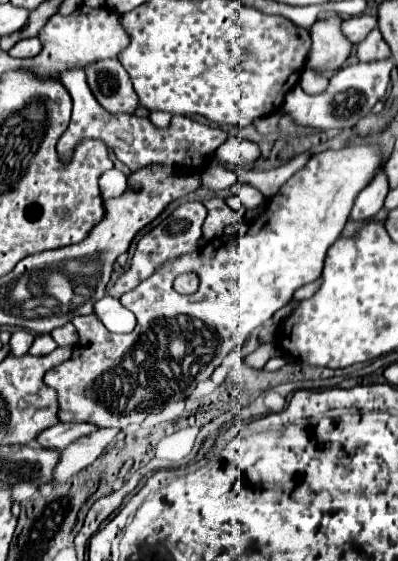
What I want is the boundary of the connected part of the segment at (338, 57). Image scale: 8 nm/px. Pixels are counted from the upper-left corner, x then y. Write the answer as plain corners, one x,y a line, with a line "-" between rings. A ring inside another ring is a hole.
327,18
327,20
317,20
309,28
311,50
305,62
307,68
313,68
323,76
331,76
343,66
343,62
351,52
351,44
339,32
341,22
343,22
341,18

